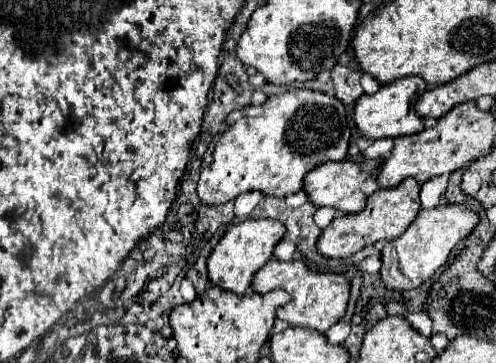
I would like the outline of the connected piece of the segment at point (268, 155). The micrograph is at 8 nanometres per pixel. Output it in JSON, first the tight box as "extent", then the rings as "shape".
{"extent":[197,89,351,205],"shape":[[[291,89],[281,95],[271,95],[259,107],[243,107],[239,111],[233,111],[227,117],[227,121],[235,121],[235,123],[221,133],[219,141],[215,143],[211,163],[201,167],[197,195],[205,205],[227,203],[247,191],[261,191],[263,195],[281,197],[281,199],[293,195],[303,187],[303,177],[311,169],[327,161],[343,161],[351,137],[351,129],[345,117],[345,107],[341,107],[341,103],[329,95],[309,89]]]}

